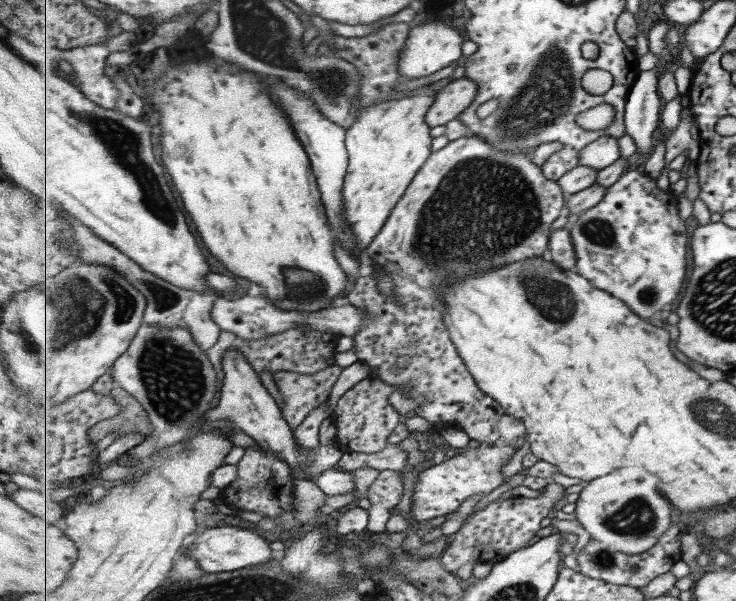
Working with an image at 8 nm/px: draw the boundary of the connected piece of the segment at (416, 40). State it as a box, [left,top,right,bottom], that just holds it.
[399,21,463,78]

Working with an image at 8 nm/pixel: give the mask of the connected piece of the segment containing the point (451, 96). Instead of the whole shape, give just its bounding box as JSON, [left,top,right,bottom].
[426,76,479,126]

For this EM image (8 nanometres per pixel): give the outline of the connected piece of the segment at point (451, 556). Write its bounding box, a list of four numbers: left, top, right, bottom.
[439,481,565,573]

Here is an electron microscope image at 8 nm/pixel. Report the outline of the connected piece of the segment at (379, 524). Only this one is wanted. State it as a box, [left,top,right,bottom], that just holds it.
[367,471,405,533]

